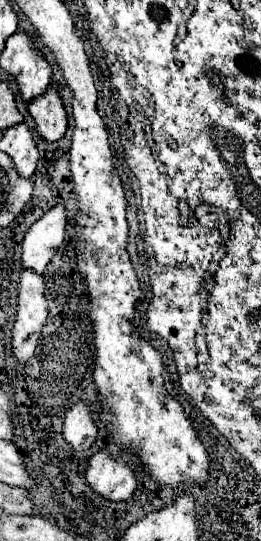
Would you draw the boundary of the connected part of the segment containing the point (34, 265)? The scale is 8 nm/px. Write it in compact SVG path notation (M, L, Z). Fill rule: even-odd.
M55 206L47 210L31 228L21 242L21 266L33 272L43 272L51 256L63 244L65 236L65 208Z

